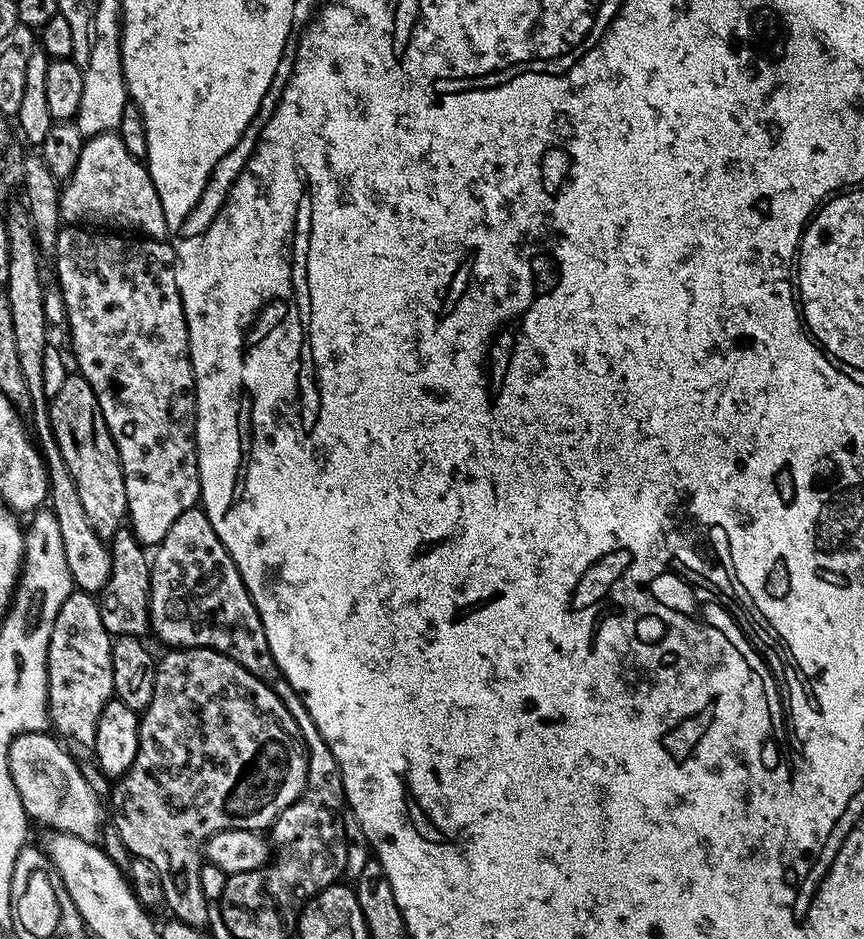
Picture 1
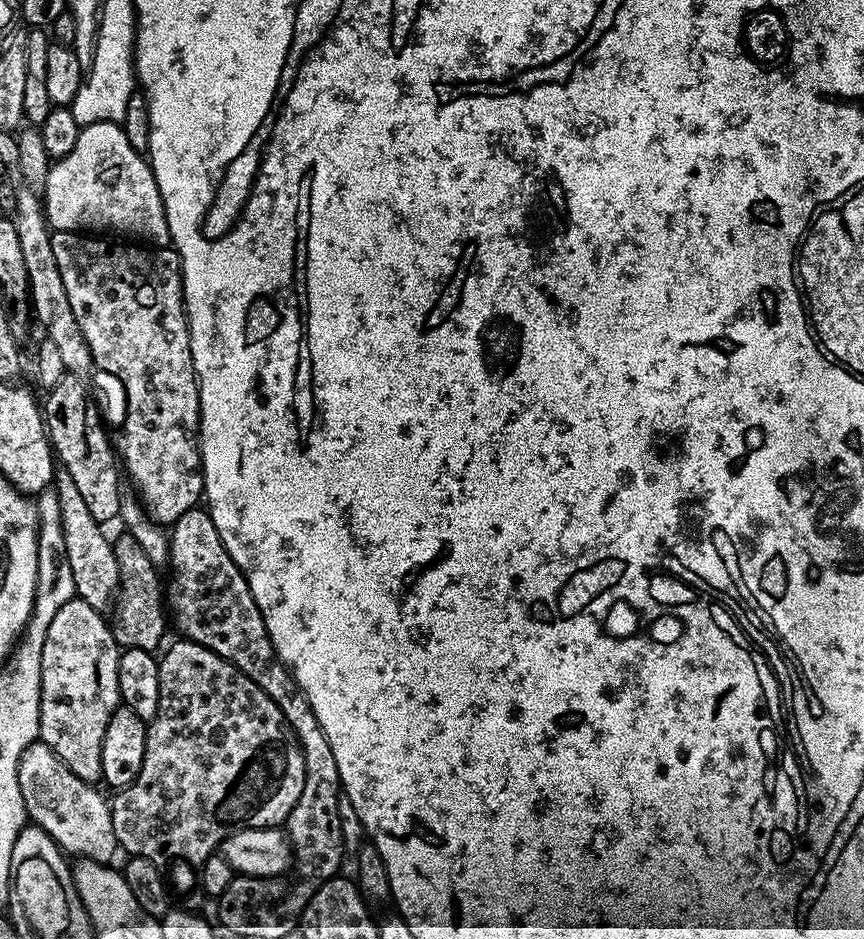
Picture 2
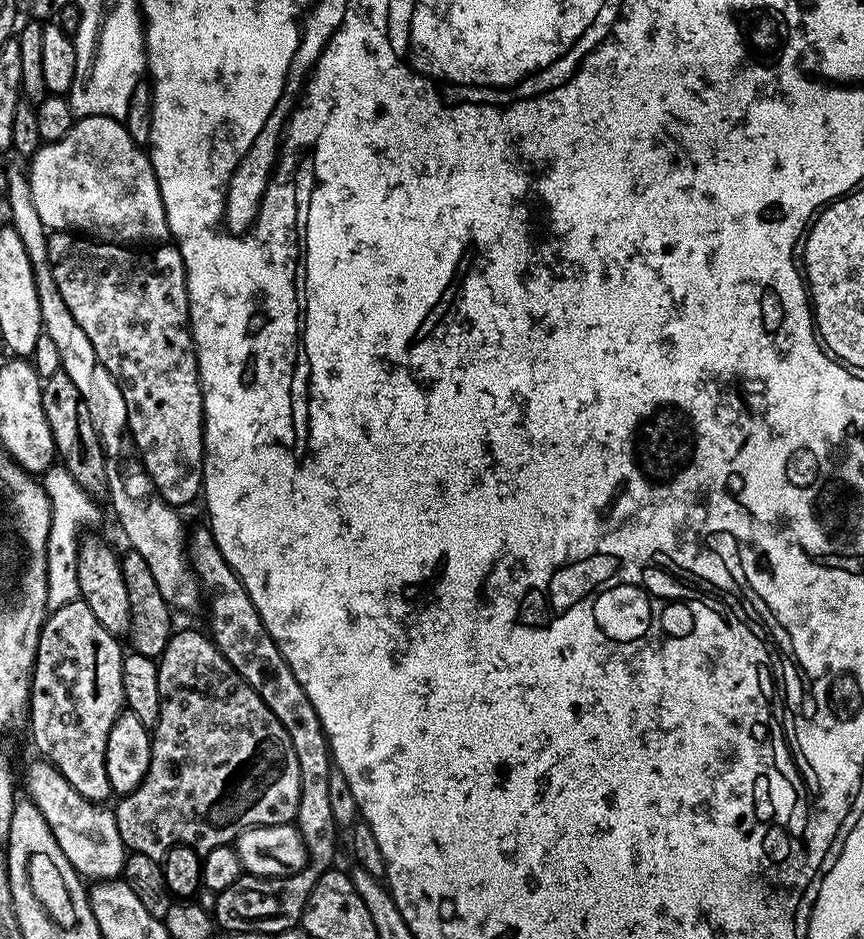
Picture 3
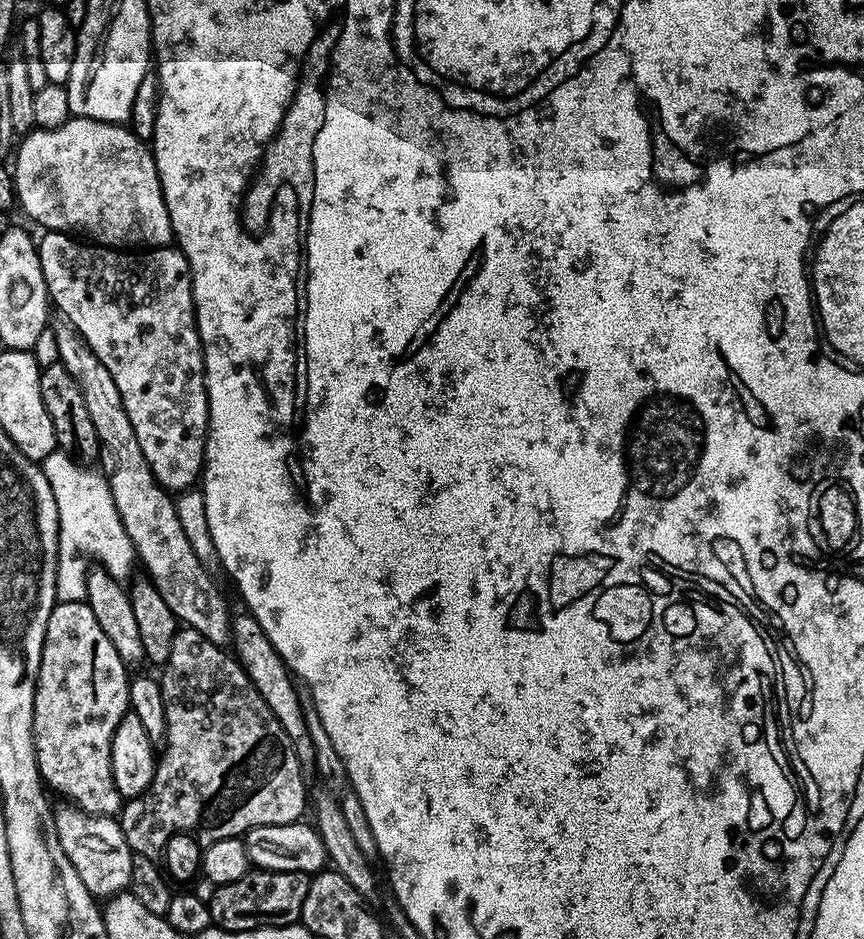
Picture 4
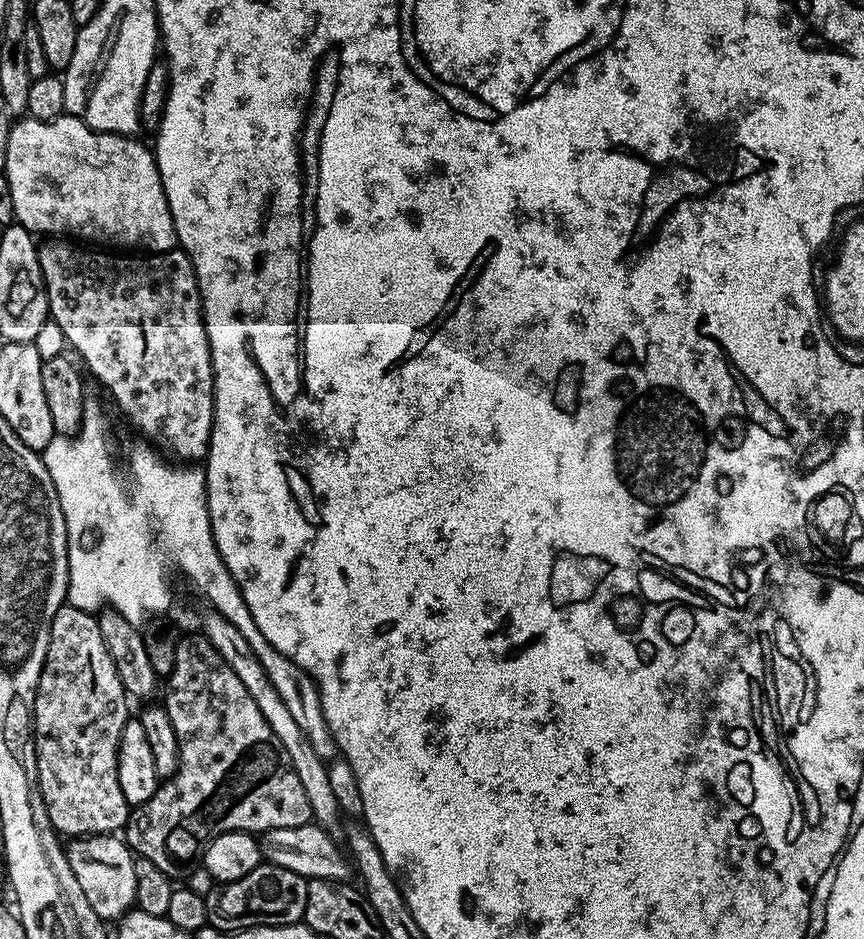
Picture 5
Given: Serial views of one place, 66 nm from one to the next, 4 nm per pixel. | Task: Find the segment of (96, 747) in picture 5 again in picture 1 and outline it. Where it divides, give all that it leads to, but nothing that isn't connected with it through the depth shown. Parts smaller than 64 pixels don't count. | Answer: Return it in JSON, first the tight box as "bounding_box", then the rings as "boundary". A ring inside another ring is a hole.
{"bounding_box":[48,590,114,750],"boundary":[[[74,590],[62,602],[62,610],[54,618],[54,630],[50,630],[48,647],[48,718],[50,728],[61,741],[69,745],[91,750],[94,734],[98,730],[98,714],[102,706],[113,699],[114,670],[112,669],[112,641],[106,626],[102,626],[102,614],[97,597],[91,592]]]}

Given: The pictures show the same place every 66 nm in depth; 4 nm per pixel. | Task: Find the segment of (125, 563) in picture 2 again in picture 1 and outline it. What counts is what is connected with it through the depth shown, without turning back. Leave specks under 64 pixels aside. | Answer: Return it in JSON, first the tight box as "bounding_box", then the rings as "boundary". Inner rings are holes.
{"bounding_box":[98,526,152,637],"boundary":[[[122,526],[112,535],[107,545],[110,556],[110,574],[104,589],[99,593],[98,603],[102,614],[102,626],[106,626],[109,636],[143,637],[150,625],[150,582],[152,566],[145,545],[132,532],[131,527]]]}

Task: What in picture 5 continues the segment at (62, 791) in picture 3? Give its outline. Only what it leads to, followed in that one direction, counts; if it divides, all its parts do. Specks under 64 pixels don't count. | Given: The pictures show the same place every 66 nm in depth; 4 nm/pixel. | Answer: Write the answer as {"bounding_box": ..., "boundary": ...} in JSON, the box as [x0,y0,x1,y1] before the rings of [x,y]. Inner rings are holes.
{"bounding_box":[66,835,136,922],"boundary":[[[119,835],[76,838],[67,845],[66,851],[70,870],[74,870],[74,878],[78,878],[78,886],[82,886],[90,910],[94,910],[100,920],[116,922],[133,911],[136,903],[134,853]]]}

